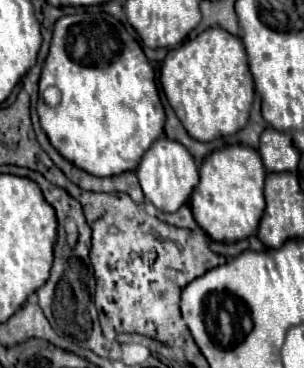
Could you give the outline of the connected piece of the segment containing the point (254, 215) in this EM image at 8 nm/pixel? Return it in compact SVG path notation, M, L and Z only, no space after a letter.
M226 146L212 152L200 166L200 182L192 194L192 214L198 226L216 242L238 242L258 230L264 214L266 170L260 154L248 146Z

